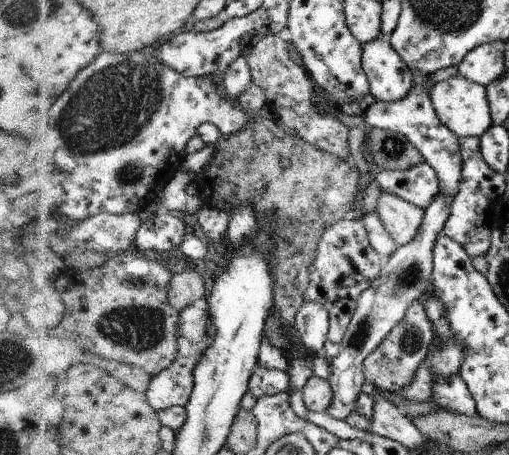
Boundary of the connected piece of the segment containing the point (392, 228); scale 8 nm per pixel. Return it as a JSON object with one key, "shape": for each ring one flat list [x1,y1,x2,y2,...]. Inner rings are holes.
{"shape":[[381,192,376,212,398,248,410,244,425,222,425,210,396,194]]}

